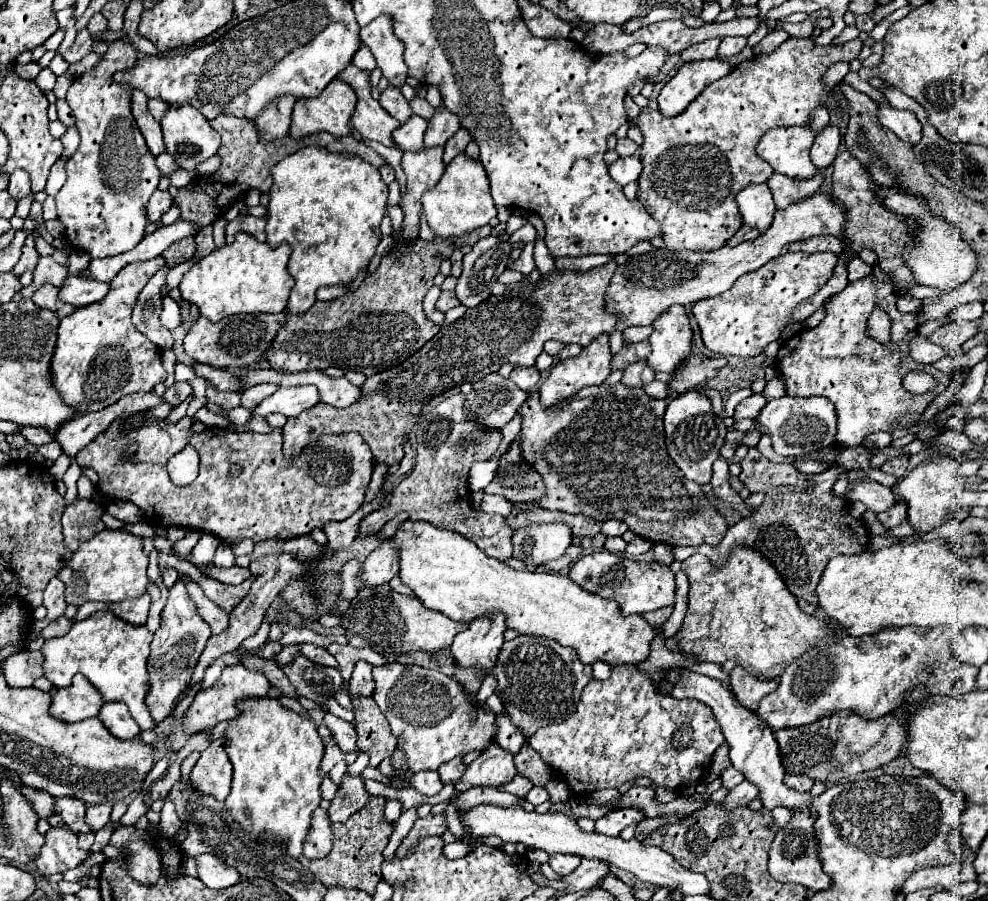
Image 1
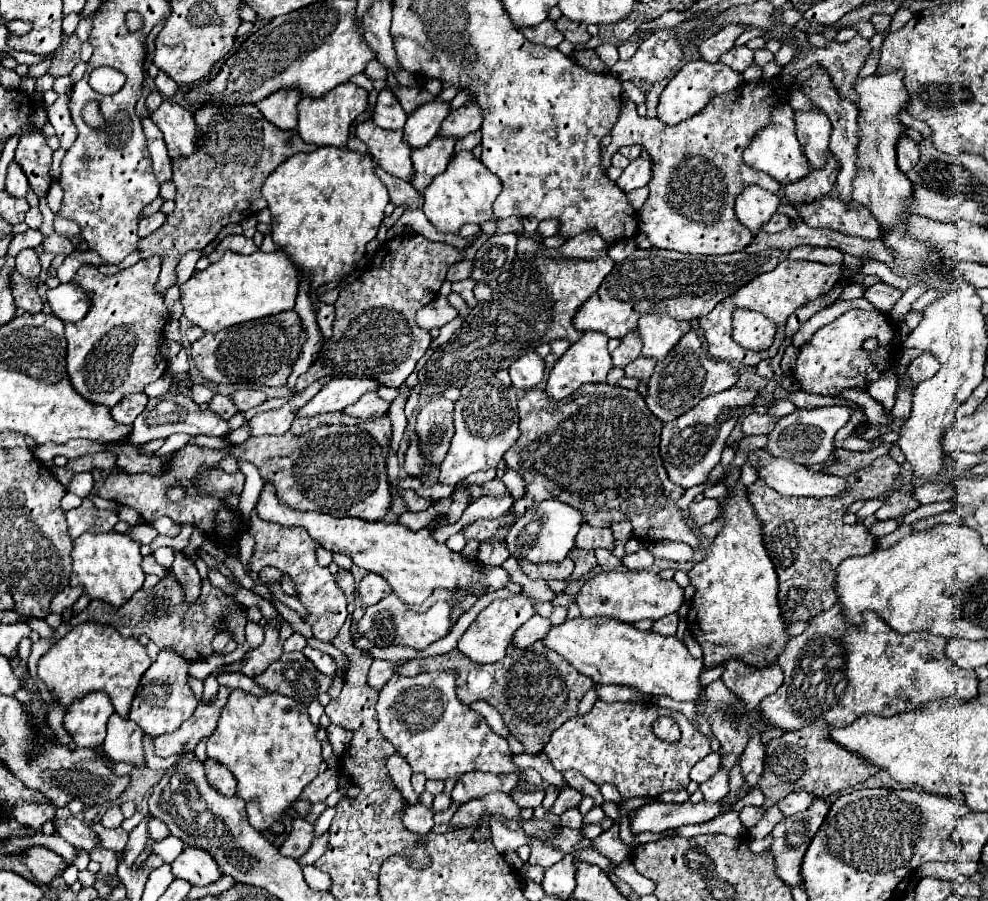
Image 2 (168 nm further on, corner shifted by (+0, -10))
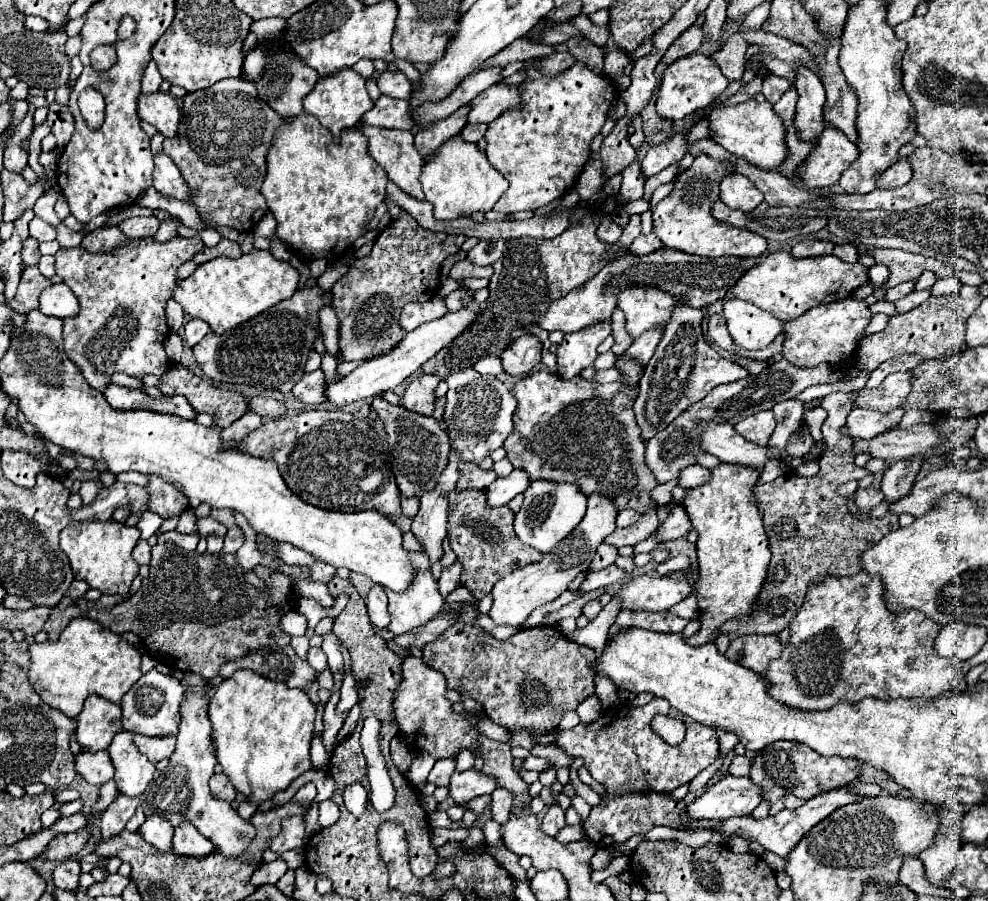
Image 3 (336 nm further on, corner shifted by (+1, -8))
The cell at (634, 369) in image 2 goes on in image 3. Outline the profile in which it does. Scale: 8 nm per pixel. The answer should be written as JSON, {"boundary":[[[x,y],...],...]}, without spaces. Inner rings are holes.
{"boundary":[[[650,330],[646,334],[642,334],[638,340],[634,340],[634,344],[626,350],[626,356],[640,362],[642,366],[648,364],[648,360],[652,358],[654,350],[656,350],[656,344],[660,342],[662,338],[662,330]]]}

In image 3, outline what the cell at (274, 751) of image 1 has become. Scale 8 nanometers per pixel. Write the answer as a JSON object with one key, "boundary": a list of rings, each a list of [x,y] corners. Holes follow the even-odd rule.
{"boundary":[[[238,670],[234,676],[226,678],[208,704],[208,714],[212,722],[212,750],[218,764],[222,766],[228,780],[234,784],[238,794],[246,796],[248,802],[262,806],[262,802],[272,800],[272,796],[290,786],[300,774],[312,768],[310,762],[310,742],[314,736],[316,704],[300,688],[288,688],[284,682],[274,682],[262,678],[252,670]]]}

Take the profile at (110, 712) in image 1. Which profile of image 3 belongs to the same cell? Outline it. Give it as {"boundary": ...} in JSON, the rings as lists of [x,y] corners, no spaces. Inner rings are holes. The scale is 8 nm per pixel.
{"boundary":[[[120,730],[118,734],[114,734],[108,752],[116,768],[114,782],[118,786],[118,792],[140,796],[150,784],[156,768],[148,758],[144,758],[144,754],[140,754],[140,750],[136,750],[132,736],[134,734],[128,730]]]}

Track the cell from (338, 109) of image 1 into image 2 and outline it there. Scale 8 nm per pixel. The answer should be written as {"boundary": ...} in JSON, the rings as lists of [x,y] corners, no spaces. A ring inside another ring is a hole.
{"boundary":[[[345,82],[337,88],[333,88],[333,92],[325,94],[323,98],[303,96],[301,102],[299,102],[299,124],[297,124],[297,130],[299,130],[301,138],[307,144],[345,148],[347,138],[349,138],[349,126],[361,112],[365,112],[367,96],[369,96],[367,90],[355,86],[353,82]]]}

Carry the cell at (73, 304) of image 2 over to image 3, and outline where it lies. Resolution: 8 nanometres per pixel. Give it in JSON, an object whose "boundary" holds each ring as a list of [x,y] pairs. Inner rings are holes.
{"boundary":[[[52,284],[40,294],[40,310],[46,316],[56,316],[64,320],[76,316],[80,308],[74,292],[66,284]]]}

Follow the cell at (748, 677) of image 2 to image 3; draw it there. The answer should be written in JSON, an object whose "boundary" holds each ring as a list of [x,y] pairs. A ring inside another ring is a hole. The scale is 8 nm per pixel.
{"boundary":[[[750,634],[734,638],[730,642],[726,658],[764,676],[768,670],[768,662],[776,660],[780,654],[782,654],[782,644],[778,642],[776,634],[772,636]]]}

